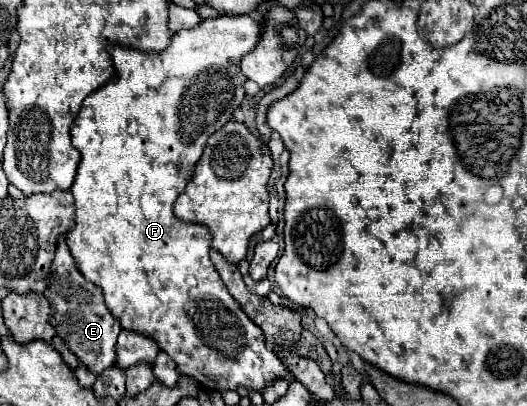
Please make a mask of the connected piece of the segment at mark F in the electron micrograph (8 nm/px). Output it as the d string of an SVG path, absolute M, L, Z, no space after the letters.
M217 16L217 18L207 18L207 20L201 20L199 26L191 28L191 30L179 30L173 34L173 40L171 40L171 46L167 46L167 50L161 50L159 54L155 52L143 52L143 50L135 50L135 48L125 48L125 46L109 46L109 54L111 54L111 60L113 60L113 66L115 66L115 78L109 80L109 84L101 86L99 90L91 92L85 100L83 100L83 106L81 106L81 112L77 114L73 126L71 126L71 142L73 146L81 152L81 162L79 162L79 168L77 168L77 178L71 186L71 192L75 196L75 226L67 232L67 246L77 262L77 268L79 272L89 280L93 282L95 286L99 286L105 294L105 304L107 308L111 310L111 314L115 318L121 320L121 326L125 330L133 330L133 332L139 332L139 334L145 334L153 340L159 342L161 350L165 350L173 362L177 364L177 372L179 374L187 374L191 378L195 378L201 388L205 390L235 390L237 386L245 386L249 390L263 390L267 382L271 382L273 378L277 376L287 376L287 368L283 366L283 362L265 348L265 342L263 342L263 332L259 330L259 326L255 326L247 314L241 310L241 306L231 298L231 294L227 292L227 288L223 286L223 280L219 278L213 262L210 258L211 250L211 232L207 226L203 224L191 224L191 222L183 222L183 220L177 220L175 214L173 214L173 202L175 198L181 194L181 190L187 186L189 178L193 176L193 168L197 164L197 160L201 158L203 154L203 148L205 148L205 142L207 138L217 132L219 128L223 128L231 118L233 118L233 110L241 104L245 92L243 92L243 82L245 82L245 76L239 68L239 62L245 54L249 54L255 44L259 42L259 34L261 34L261 28L259 28L259 22L253 20L251 16Z

